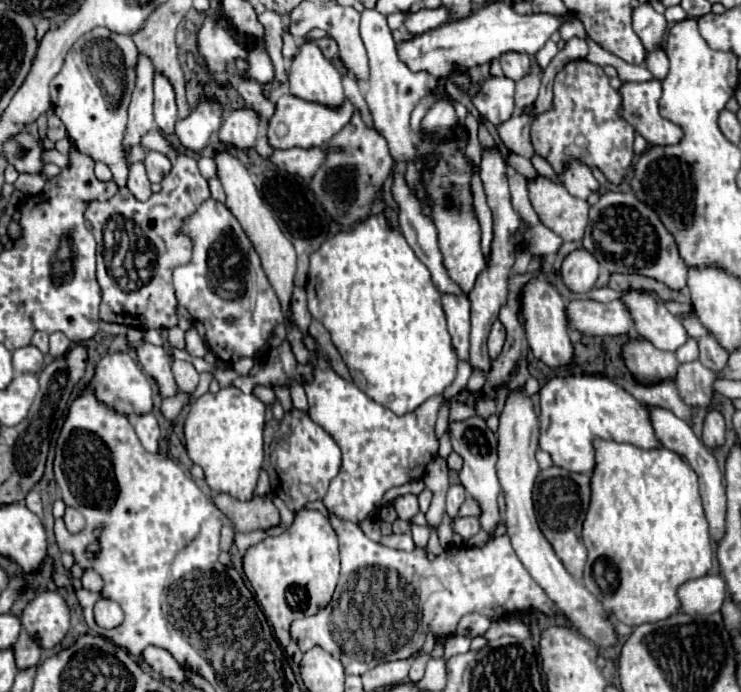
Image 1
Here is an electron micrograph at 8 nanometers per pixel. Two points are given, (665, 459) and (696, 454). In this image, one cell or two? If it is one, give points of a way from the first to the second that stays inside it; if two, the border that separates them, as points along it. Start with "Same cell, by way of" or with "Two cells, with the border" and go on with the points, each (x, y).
Two cells, with the border (660, 445), (664, 445), (669, 450), (677, 451), (678, 455), (684, 457), (691, 465), (691, 468), (697, 473), (709, 533)

